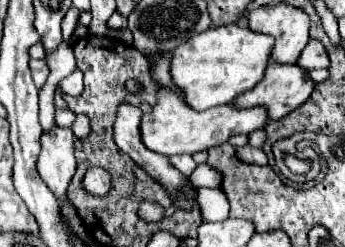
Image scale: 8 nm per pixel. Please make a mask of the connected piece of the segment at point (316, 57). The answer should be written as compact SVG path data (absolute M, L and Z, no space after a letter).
M309 40L309 44L305 46L305 50L301 52L299 64L307 70L313 68L329 68L329 54L325 50L325 46L319 40Z

